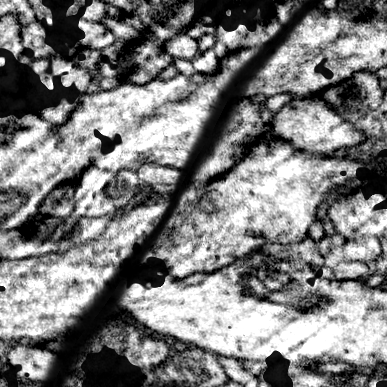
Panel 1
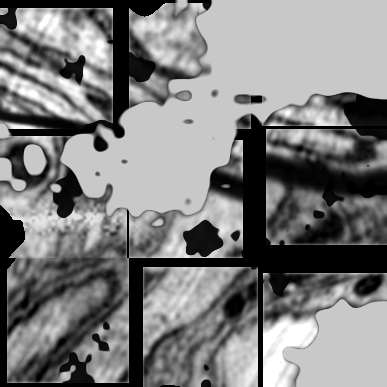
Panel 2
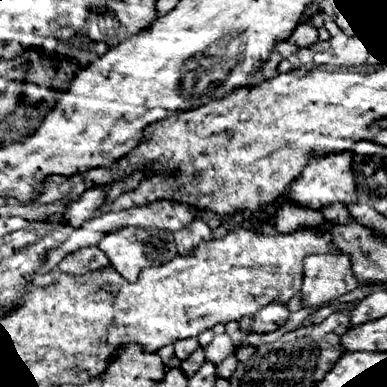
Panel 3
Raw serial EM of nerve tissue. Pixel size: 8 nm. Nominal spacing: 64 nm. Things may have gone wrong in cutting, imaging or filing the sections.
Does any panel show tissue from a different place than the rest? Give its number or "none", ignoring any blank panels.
2

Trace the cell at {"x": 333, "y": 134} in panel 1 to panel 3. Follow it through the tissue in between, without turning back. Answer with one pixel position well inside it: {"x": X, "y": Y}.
{"x": 321, "y": 181}

